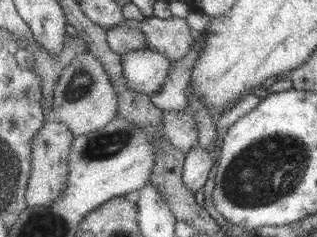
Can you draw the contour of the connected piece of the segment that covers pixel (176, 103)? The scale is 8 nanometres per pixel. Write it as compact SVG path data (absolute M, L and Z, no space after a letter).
M195 31L193 34L195 44L189 54L176 61L171 67L163 89L149 96L152 102L164 112L188 109L187 86L189 86L189 79L194 73L195 65L200 59L200 54L204 50L203 37L205 37L205 34L200 32Z

